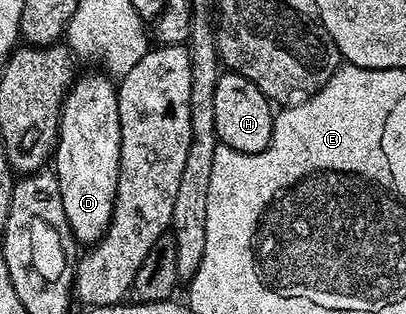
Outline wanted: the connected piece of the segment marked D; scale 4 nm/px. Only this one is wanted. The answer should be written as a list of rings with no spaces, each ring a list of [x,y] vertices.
[[[99,73],[99,75],[79,74],[75,78],[69,93],[66,94],[66,99],[62,102],[62,117],[58,120],[58,146],[54,148],[52,170],[60,181],[60,201],[64,201],[64,217],[68,217],[68,225],[72,229],[75,240],[79,244],[86,243],[85,245],[97,243],[112,221],[114,202],[116,201],[116,185],[120,177],[120,113],[118,112],[118,88],[113,78],[104,73]]]

